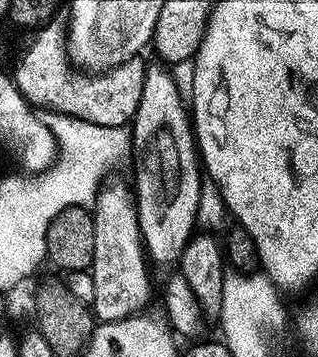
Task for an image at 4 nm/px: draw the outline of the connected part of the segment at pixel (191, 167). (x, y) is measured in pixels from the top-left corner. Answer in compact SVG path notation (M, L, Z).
M156 63L148 64L147 71L145 75L145 84L141 93L141 102L138 105L138 111L135 114L135 118L131 125L132 132L132 150L134 158L137 157L135 163L135 183L133 182L133 195L135 198L137 206L137 215L138 215L138 225L140 227L140 233L142 235L142 245L145 248L146 254L149 256L150 262L155 263L171 263L174 264L178 260L179 254L185 249L185 245L190 241L192 235L194 234L197 222L198 222L198 213L199 213L199 203L200 203L200 193L203 188L203 171L201 168L201 159L199 156L199 149L195 147L195 139L197 143L197 137L193 135L193 129L191 127L191 117L184 99L183 94L178 89L172 72L165 68L162 64Z

